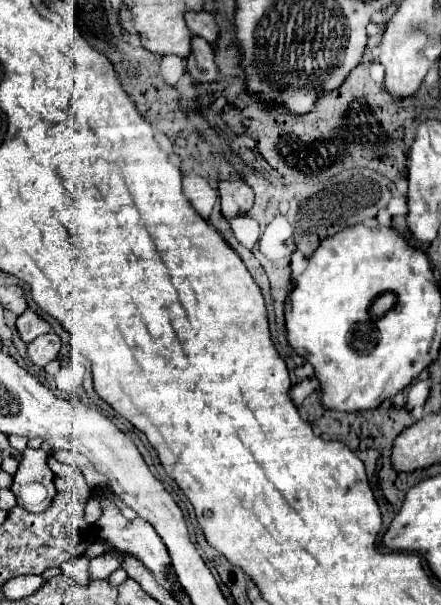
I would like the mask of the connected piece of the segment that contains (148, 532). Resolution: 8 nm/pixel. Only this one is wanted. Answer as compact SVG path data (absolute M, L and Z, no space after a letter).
M105 503L103 507L103 515L101 519L97 521L97 529L99 529L99 537L113 543L119 551L127 553L127 555L133 555L137 557L149 571L151 575L155 577L155 581L167 589L171 589L173 581L175 581L175 573L173 573L173 567L171 567L171 557L169 557L169 551L165 547L165 543L161 541L161 537L155 533L155 529L145 521L145 519L135 519L135 521L127 521L119 509L111 503Z

